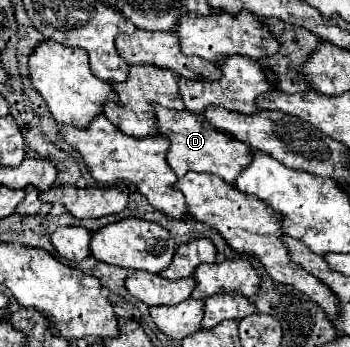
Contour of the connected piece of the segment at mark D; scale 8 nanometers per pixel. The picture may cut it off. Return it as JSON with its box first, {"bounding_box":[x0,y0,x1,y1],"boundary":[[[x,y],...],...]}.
{"bounding_box":[155,106,253,186],"boundary":[[[155,106],[155,114],[157,114],[157,124],[159,124],[161,136],[171,140],[169,166],[173,168],[177,178],[183,178],[189,170],[195,170],[195,172],[215,174],[221,180],[225,180],[229,186],[233,186],[235,178],[253,160],[253,148],[245,146],[243,142],[237,142],[231,134],[225,134],[225,132],[213,128],[205,120],[205,116],[189,114],[187,110],[183,110],[183,112],[167,110],[163,106]]]}

